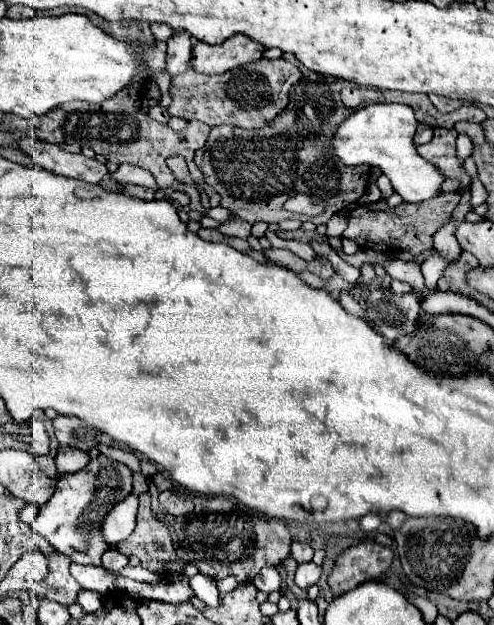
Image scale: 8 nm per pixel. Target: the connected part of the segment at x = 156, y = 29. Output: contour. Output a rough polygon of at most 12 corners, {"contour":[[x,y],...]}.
{"contour":[[150,23],[154,37],[166,41],[174,29],[164,23]]}

